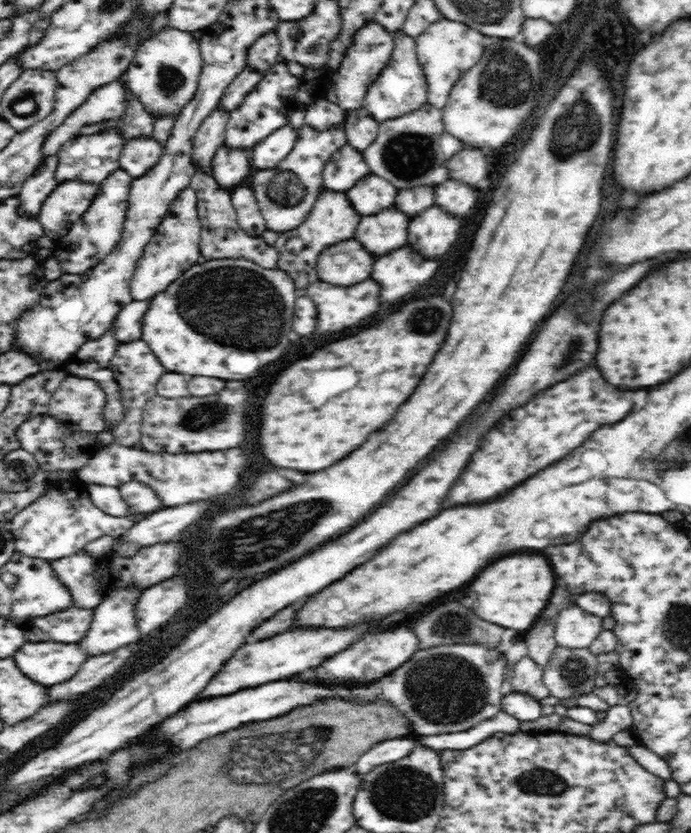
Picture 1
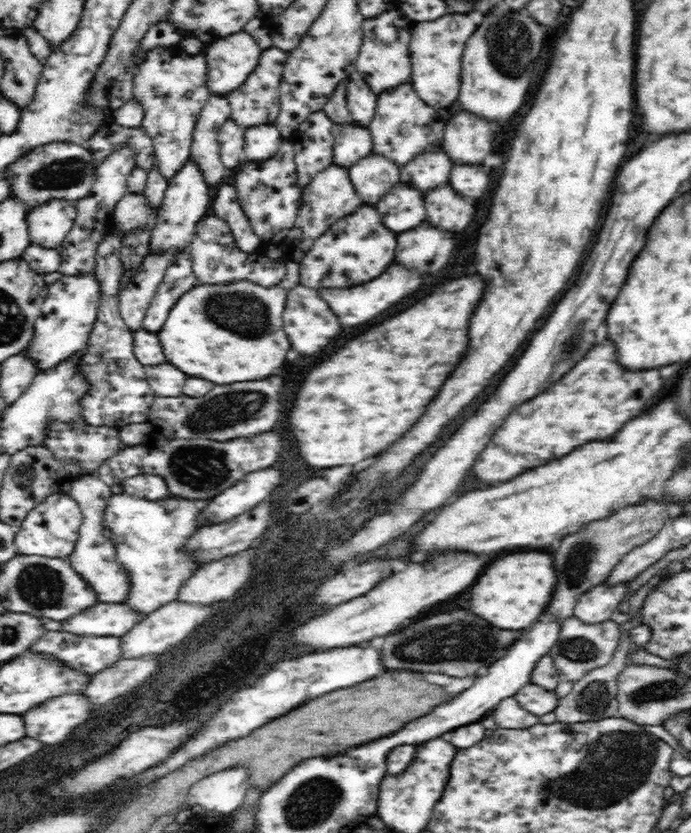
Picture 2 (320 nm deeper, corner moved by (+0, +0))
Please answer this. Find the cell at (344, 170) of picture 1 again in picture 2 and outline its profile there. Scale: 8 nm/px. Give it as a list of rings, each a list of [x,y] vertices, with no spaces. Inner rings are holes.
[[[350,122],[344,124],[342,130],[335,134],[333,164],[349,168],[356,160],[365,159],[372,152],[373,140],[369,128]]]

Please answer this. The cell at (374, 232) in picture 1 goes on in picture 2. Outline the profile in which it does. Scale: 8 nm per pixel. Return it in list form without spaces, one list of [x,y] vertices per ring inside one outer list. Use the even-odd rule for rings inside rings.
[[[396,184],[378,204],[384,226],[391,232],[406,232],[420,226],[426,220],[424,196],[416,188],[406,188],[406,184]]]

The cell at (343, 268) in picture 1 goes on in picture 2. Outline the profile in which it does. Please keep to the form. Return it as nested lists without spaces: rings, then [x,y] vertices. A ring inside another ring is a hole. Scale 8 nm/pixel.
[[[360,206],[356,212],[346,214],[332,224],[325,234],[314,240],[310,250],[306,252],[302,264],[300,264],[300,284],[308,288],[348,288],[362,282],[370,282],[378,278],[392,262],[396,252],[396,234],[382,224],[382,216],[378,216],[378,210],[374,206]]]

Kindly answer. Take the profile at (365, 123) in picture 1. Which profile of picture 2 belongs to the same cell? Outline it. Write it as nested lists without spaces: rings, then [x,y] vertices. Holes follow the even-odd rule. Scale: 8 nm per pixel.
[[[353,73],[347,80],[346,101],[352,122],[368,128],[374,119],[377,96],[367,87],[367,82],[361,75]]]

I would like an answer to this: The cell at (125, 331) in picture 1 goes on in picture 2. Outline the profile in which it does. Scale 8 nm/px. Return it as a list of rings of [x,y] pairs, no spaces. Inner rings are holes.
[[[184,250],[166,268],[164,278],[158,284],[146,316],[143,318],[143,328],[146,330],[158,332],[158,328],[162,328],[170,308],[178,302],[178,298],[198,285],[198,277],[194,275],[191,257],[190,252]]]

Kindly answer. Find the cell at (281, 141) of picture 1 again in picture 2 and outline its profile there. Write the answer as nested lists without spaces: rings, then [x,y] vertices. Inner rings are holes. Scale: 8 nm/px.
[[[274,124],[251,127],[245,131],[245,156],[248,160],[270,159],[276,155],[283,141]]]

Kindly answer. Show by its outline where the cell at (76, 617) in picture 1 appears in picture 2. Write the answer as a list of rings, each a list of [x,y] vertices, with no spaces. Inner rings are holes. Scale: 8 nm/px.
[[[96,604],[90,610],[72,616],[62,622],[62,628],[72,634],[88,636],[126,636],[134,625],[141,623],[145,615],[136,614],[134,610],[122,604]]]

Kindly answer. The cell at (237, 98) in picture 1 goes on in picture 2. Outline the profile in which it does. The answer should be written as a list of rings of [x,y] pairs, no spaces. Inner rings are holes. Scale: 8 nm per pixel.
[[[211,96],[199,113],[192,131],[190,157],[196,159],[210,187],[222,182],[229,172],[232,174],[232,169],[222,163],[217,139],[222,124],[231,119],[230,114],[228,96]]]

